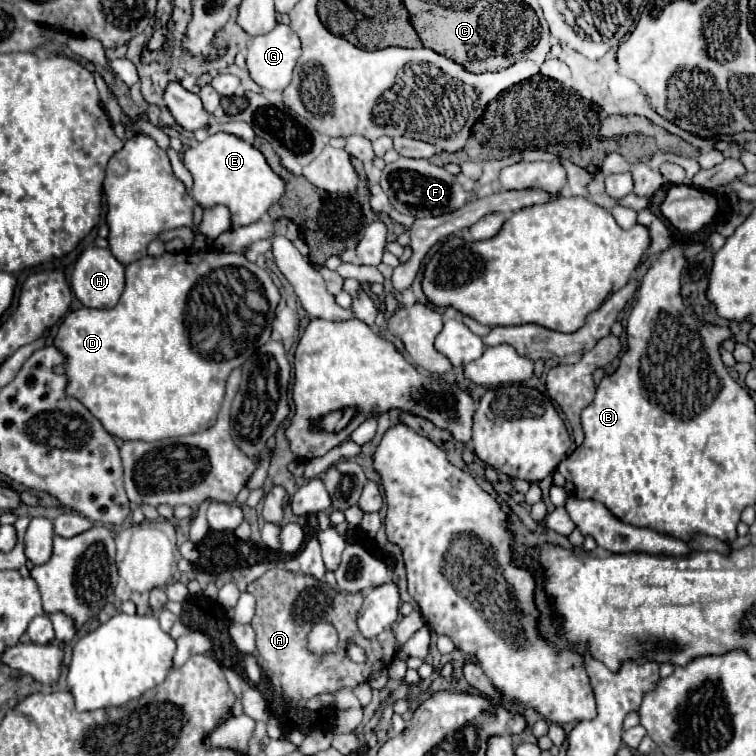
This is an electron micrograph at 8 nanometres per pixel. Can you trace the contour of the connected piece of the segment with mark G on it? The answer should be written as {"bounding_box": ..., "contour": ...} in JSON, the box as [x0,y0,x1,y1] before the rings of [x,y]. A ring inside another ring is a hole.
{"bounding_box":[246,23,302,91],"contour":[[[278,23],[270,33],[258,35],[258,37],[252,39],[252,45],[248,47],[248,53],[246,53],[246,63],[248,63],[250,77],[262,89],[282,91],[292,81],[292,69],[294,69],[300,53],[302,53],[302,43],[300,43],[298,35],[292,31],[290,25]]]}

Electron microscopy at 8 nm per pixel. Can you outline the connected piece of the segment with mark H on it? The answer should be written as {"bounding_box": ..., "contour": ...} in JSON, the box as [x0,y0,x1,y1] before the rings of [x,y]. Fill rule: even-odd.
{"bounding_box":[70,247,124,309],"contour":[[[88,247],[86,251],[82,251],[82,255],[76,261],[70,285],[72,285],[78,301],[84,307],[112,309],[112,307],[116,307],[116,303],[124,291],[124,265],[110,253],[110,249]]]}

